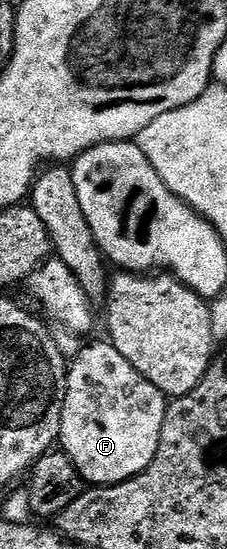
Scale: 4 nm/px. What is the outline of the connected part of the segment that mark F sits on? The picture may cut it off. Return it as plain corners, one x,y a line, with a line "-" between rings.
102,341
81,347
79,355
70,359
58,440
63,453
73,460
84,483
91,488
116,486
147,471
149,464
153,464
153,456
157,456
157,444
161,444
161,428
169,405
166,394
149,384
110,341

